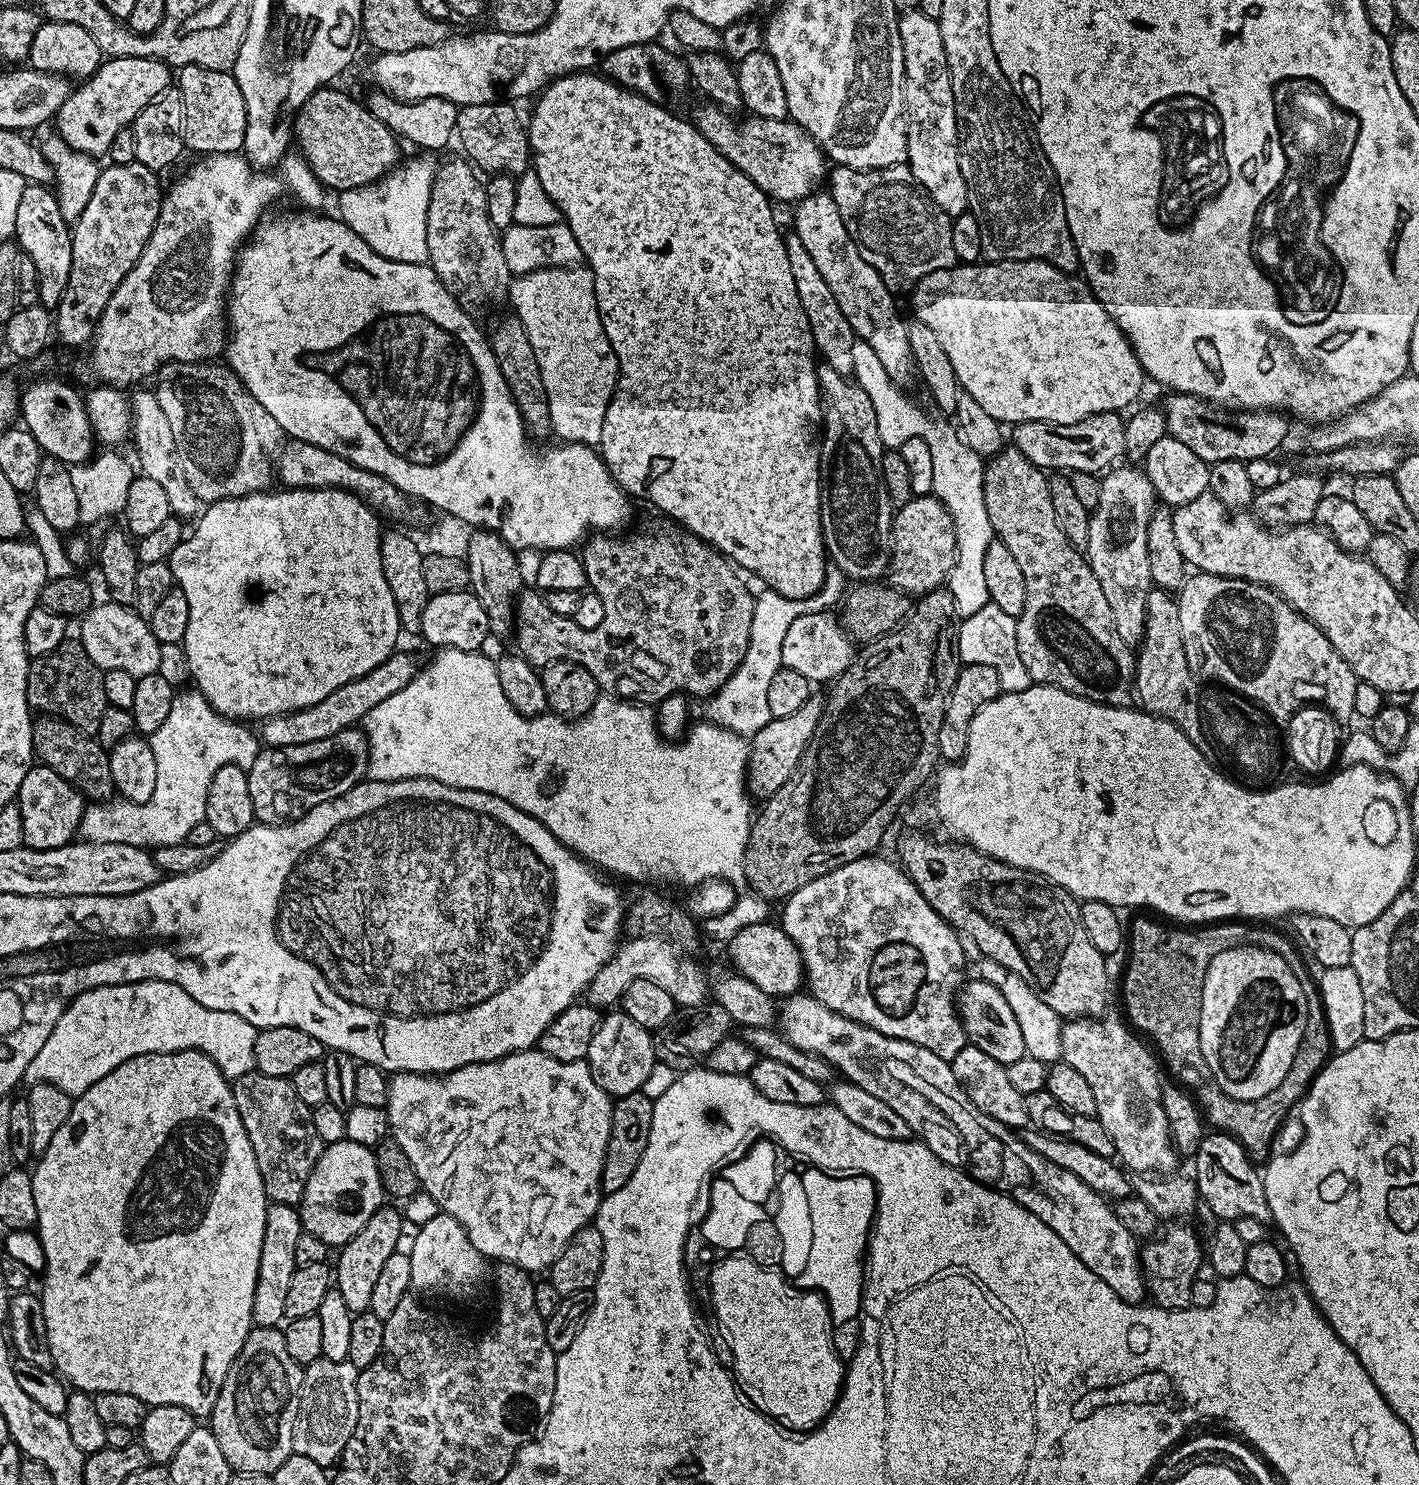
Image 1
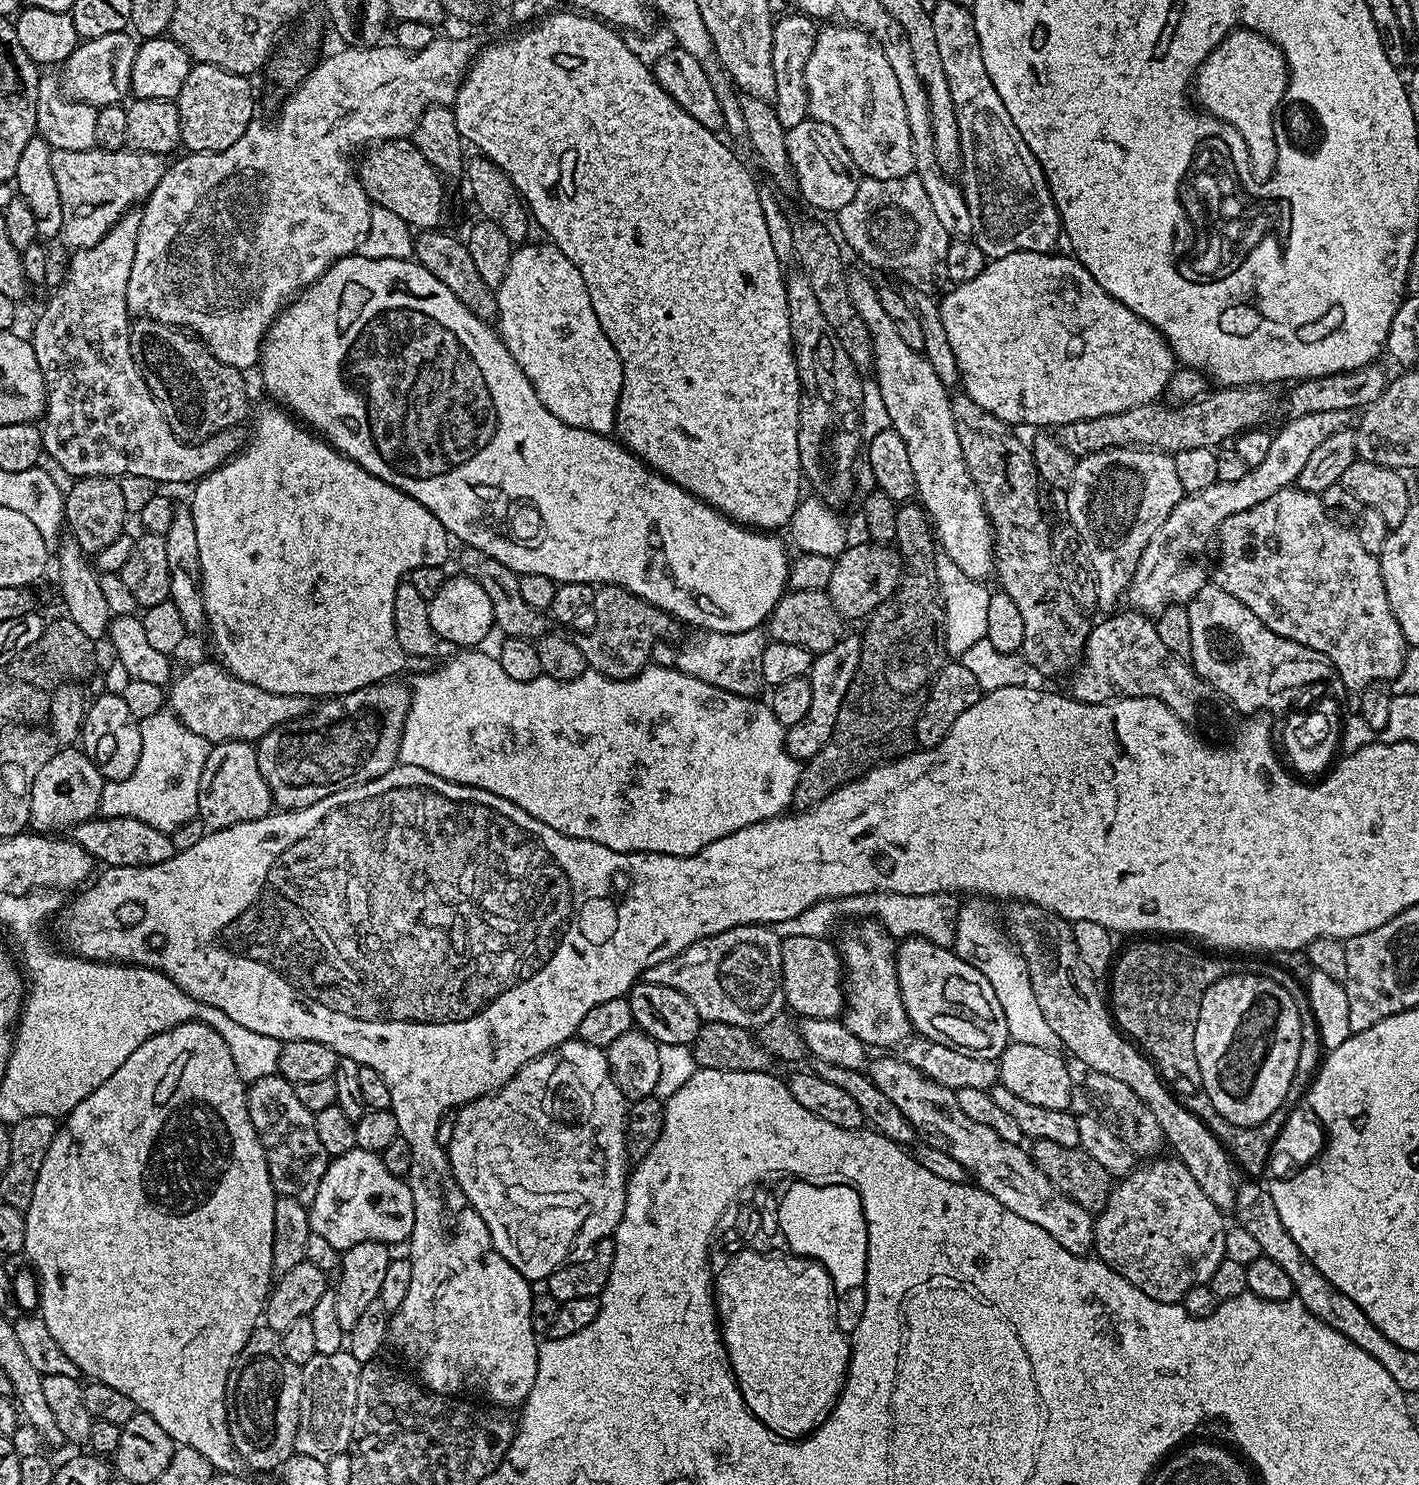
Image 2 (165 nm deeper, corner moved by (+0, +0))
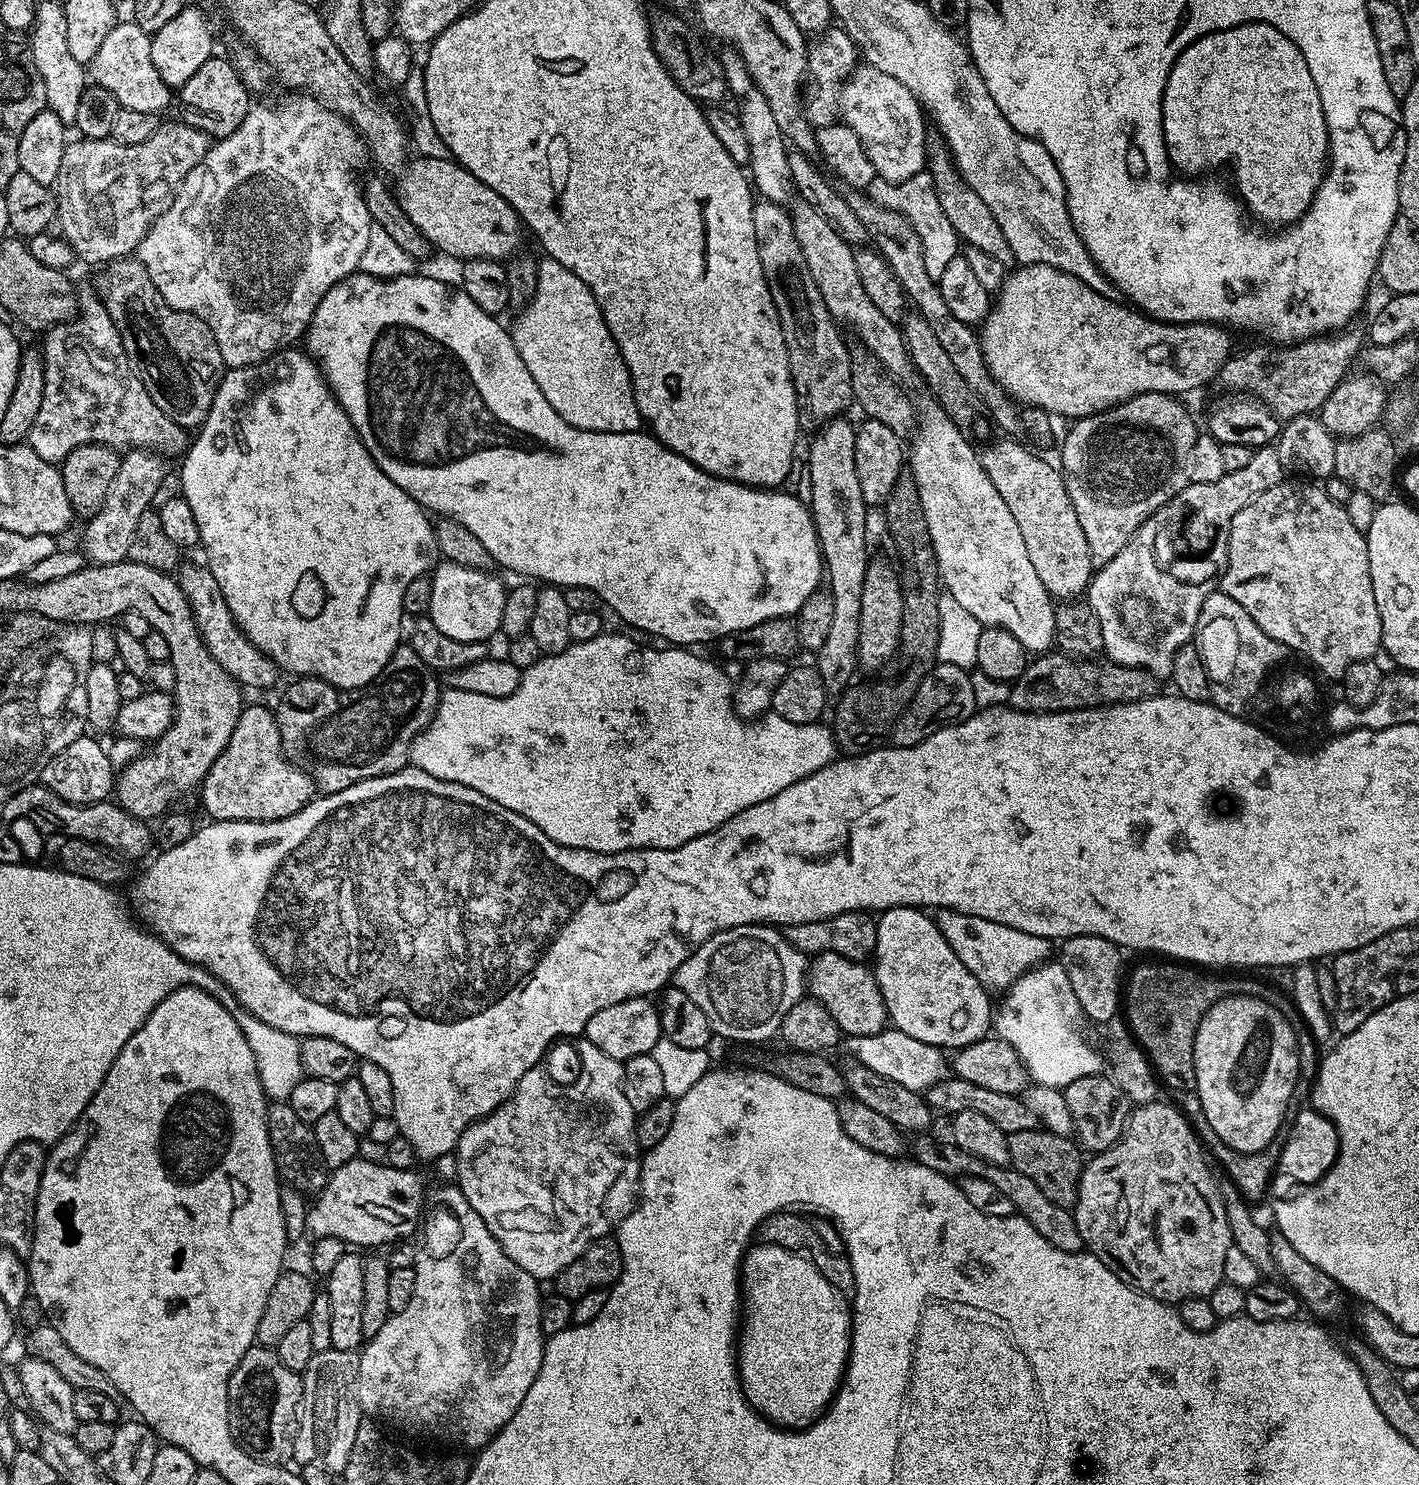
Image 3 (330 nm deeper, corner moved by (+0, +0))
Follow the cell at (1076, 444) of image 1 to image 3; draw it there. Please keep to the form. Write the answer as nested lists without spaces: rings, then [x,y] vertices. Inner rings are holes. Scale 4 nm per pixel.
[[[1345,326],[1309,340],[1294,344],[1260,342],[1237,356],[1229,355],[1220,367],[1218,384],[1236,394],[1251,394],[1262,401],[1270,411],[1281,418],[1319,413],[1326,398],[1349,375],[1348,368],[1359,357],[1362,332],[1356,326]]]

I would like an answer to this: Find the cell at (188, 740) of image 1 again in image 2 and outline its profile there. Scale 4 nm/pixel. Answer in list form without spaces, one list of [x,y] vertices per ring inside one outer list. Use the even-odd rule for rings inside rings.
[[[168,710],[150,714],[150,718],[141,720],[140,733],[142,754],[138,758],[138,766],[127,780],[105,783],[99,815],[138,818],[171,834],[197,817],[198,782],[202,778],[202,766],[206,766],[210,742],[191,732]]]

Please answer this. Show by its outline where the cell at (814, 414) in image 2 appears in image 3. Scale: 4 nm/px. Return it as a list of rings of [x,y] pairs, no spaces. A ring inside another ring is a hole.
[[[763,198],[753,203],[752,209],[758,258],[762,258],[770,298],[774,298],[788,347],[788,365],[796,391],[800,426],[804,430],[818,430],[828,421],[837,419],[848,403],[853,403],[850,348],[844,345],[841,329],[830,310],[826,310],[826,302],[822,302],[822,294],[810,274],[810,266],[806,266],[806,258],[802,258],[802,246],[798,246],[789,209]]]

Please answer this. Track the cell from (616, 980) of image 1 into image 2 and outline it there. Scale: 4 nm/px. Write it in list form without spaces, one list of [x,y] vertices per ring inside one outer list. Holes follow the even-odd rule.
[[[747,924],[746,926],[738,926],[726,930],[722,934],[714,934],[710,938],[702,938],[698,942],[694,942],[686,950],[682,950],[682,954],[678,954],[674,958],[666,958],[666,962],[658,962],[658,966],[650,966],[650,970],[646,970],[642,980],[646,984],[657,984],[658,986],[670,986],[674,990],[678,990],[682,994],[686,994],[686,998],[690,998],[690,1002],[694,1002],[694,1010],[698,1010],[701,1021],[707,1022],[726,1022],[730,1026],[738,1026],[739,1028],[747,1028],[749,1030],[758,1030],[766,1022],[770,1022],[776,1016],[781,1015],[785,1011],[784,1003],[784,987],[782,986],[782,946],[780,945],[781,937],[771,927],[763,924]]]

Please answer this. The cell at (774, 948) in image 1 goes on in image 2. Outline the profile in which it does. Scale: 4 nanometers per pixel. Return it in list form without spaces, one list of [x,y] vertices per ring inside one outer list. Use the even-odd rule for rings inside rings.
[[[786,937],[780,941],[784,1003],[797,1017],[834,1020],[844,1011],[844,965],[837,945],[830,941],[825,937]]]

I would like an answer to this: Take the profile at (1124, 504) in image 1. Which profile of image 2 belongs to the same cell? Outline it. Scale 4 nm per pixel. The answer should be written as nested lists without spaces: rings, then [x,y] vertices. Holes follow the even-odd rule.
[[[1110,448],[1077,459],[1072,467],[1072,481],[1066,491],[1068,497],[1066,520],[1075,526],[1081,542],[1084,543],[1084,549],[1090,554],[1090,562],[1094,562],[1096,608],[1099,611],[1108,614],[1117,607],[1115,604],[1122,600],[1132,584],[1150,538],[1154,538],[1162,522],[1166,522],[1172,507],[1185,494],[1182,482],[1178,482],[1175,459],[1169,453],[1157,452],[1154,448]]]

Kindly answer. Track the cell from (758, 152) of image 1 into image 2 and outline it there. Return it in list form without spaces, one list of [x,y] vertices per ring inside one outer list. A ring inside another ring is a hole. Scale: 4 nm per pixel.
[[[805,118],[787,129],[787,134],[786,150],[796,175],[799,195],[804,195],[805,202],[820,212],[839,214],[842,206],[854,198],[854,190],[858,190],[862,176],[854,158],[850,158],[850,150],[842,146],[838,130],[834,130],[834,126],[826,126],[826,122]]]

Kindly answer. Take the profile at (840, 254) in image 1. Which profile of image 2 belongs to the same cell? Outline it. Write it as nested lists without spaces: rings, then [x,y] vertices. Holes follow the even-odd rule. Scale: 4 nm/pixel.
[[[855,274],[849,275],[848,285],[858,318],[862,318],[866,330],[870,330],[874,379],[882,394],[882,402],[886,402],[891,427],[902,434],[902,442],[906,442],[906,451],[910,453],[919,503],[932,522],[943,553],[956,563],[962,574],[981,582],[987,581],[987,576],[991,577],[994,572],[992,526],[976,483],[970,478],[962,446],[958,446],[949,389],[945,388],[938,374],[934,374],[934,366],[930,366],[924,353],[910,350],[910,345],[898,335],[894,321],[882,306],[877,285]]]

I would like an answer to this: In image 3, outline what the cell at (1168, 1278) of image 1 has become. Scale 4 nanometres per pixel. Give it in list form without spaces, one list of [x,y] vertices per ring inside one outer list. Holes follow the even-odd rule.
[[[1162,1102],[1142,1104],[1133,1107],[1129,1111],[1128,1118],[1124,1121],[1124,1131],[1120,1137],[1105,1152],[1095,1153],[1091,1157],[1092,1161],[1089,1164],[1087,1161],[1083,1165],[1080,1184],[1076,1187],[1076,1202],[1074,1205],[1078,1234],[1084,1239],[1084,1248],[1091,1252],[1093,1256],[1099,1258],[1107,1268],[1114,1270],[1114,1274],[1118,1274],[1118,1278],[1122,1278],[1122,1282],[1126,1282],[1130,1287],[1137,1288],[1148,1296],[1153,1296],[1165,1302],[1179,1302],[1195,1296],[1206,1298],[1210,1295],[1224,1279],[1226,1250],[1234,1247],[1230,1226],[1226,1222],[1224,1200],[1220,1197],[1220,1188],[1217,1181],[1212,1181],[1212,1172],[1208,1169],[1207,1162],[1204,1161],[1205,1149],[1202,1147],[1202,1141],[1196,1135],[1196,1130],[1192,1127],[1188,1117],[1175,1103],[1172,1104],[1162,1104]]]

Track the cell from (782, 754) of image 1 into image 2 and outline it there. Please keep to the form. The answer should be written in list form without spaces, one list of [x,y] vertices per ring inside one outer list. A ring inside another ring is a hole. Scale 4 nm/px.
[[[845,634],[830,650],[819,653],[813,659],[812,670],[808,676],[810,690],[814,690],[814,702],[810,702],[810,711],[802,722],[794,722],[786,730],[788,753],[797,762],[807,762],[815,758],[818,750],[826,746],[832,737],[832,729],[838,722],[838,714],[842,706],[842,698],[846,698],[846,690],[850,690],[850,682],[854,682],[854,674],[858,670],[858,662],[862,658],[861,637]]]

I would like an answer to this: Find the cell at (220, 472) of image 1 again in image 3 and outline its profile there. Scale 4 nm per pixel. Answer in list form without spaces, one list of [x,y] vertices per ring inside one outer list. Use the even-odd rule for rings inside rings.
[[[138,258],[111,261],[101,272],[104,273],[100,276],[99,291],[102,293],[104,308],[122,338],[122,346],[132,363],[132,371],[142,382],[142,386],[146,386],[146,394],[150,394],[150,398],[154,398],[154,406],[158,406],[158,410],[162,410],[166,418],[178,422],[178,426],[189,430],[199,429],[208,417],[216,385],[220,383],[220,377],[226,368],[210,326],[206,326],[202,318],[189,312],[174,310],[168,305],[162,294],[158,294],[158,286],[154,286],[154,281],[150,279],[150,274],[146,274],[146,268]]]

